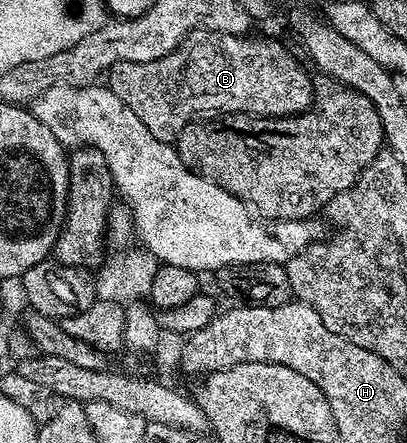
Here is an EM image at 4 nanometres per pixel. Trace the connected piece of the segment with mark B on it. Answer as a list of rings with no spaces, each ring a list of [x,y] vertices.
[[[199,29],[191,31],[185,41],[172,53],[156,61],[120,61],[112,65],[108,72],[108,86],[116,97],[160,141],[173,144],[184,128],[195,122],[205,111],[214,117],[225,117],[235,113],[257,115],[271,119],[282,119],[286,115],[301,115],[310,110],[314,101],[315,80],[310,80],[298,59],[282,43],[274,39],[250,39],[240,35],[229,35],[219,31]]]

